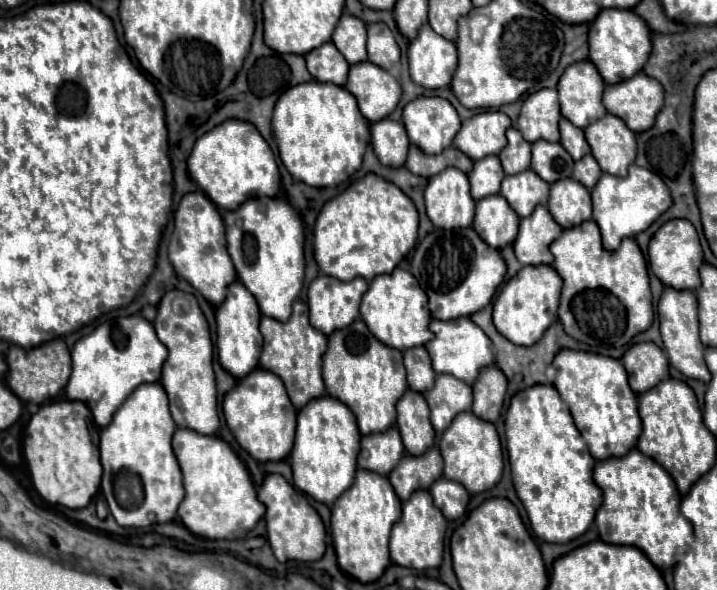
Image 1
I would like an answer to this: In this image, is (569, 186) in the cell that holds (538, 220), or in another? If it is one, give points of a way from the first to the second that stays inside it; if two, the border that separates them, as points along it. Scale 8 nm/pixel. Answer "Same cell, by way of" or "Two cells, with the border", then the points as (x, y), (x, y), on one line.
Two cells, with the border (547, 205), (550, 214), (552, 214), (552, 216), (556, 219), (556, 222), (560, 223), (560, 226), (563, 229)

